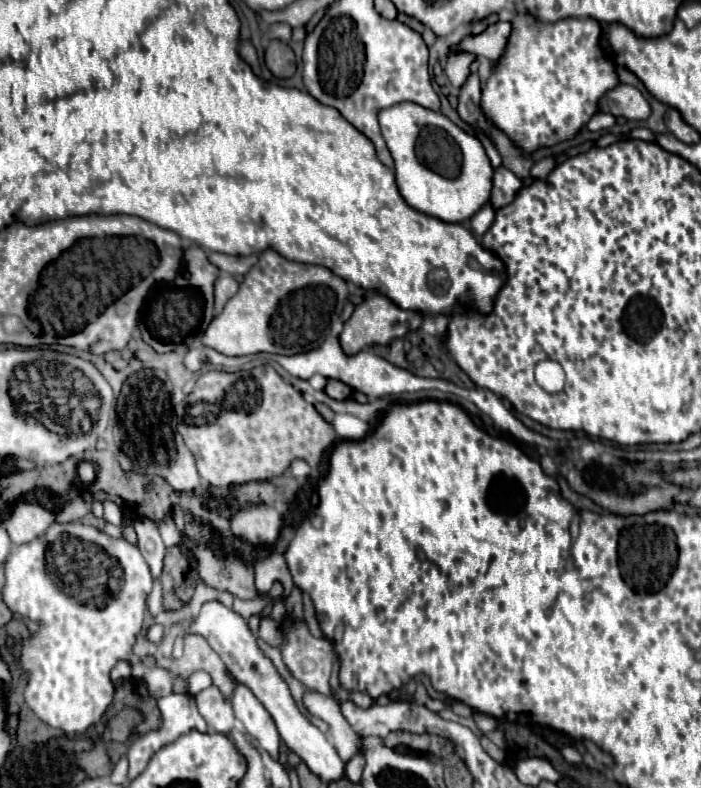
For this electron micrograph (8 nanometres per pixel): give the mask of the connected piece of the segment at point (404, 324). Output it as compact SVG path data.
M375 293L373 297L365 299L361 305L355 307L353 315L345 321L343 325L343 331L339 335L339 343L341 343L341 349L347 353L347 355L355 355L359 353L363 347L367 345L387 345L391 339L397 339L397 337L403 337L407 331L413 331L421 325L423 317L419 313L413 313L413 311L403 311L399 309L395 303L391 303L387 297Z

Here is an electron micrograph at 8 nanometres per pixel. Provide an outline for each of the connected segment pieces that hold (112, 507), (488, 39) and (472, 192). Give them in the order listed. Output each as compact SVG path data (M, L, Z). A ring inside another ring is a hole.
M105 501L105 503L103 503L103 507L105 507L103 519L105 519L105 521L109 521L109 523L113 523L113 525L119 525L119 523L121 523L121 519L123 519L123 511L121 511L121 507L119 507L119 505L115 505L113 501Z
M499 21L499 23L495 23L495 27L489 27L483 35L479 35L479 39L471 39L471 35L467 35L465 39L461 39L455 45L455 49L469 51L473 55L483 55L491 63L495 63L499 59L499 55L503 53L503 47L505 47L509 31L511 31L509 23Z
M397 103L393 107L381 109L379 125L381 125L383 139L395 161L395 181L399 193L409 207L429 217L441 219L445 223L463 223L469 221L485 203L489 203L489 195L493 187L493 167L485 153L485 147L475 135L465 133L443 113L425 109L417 103Z

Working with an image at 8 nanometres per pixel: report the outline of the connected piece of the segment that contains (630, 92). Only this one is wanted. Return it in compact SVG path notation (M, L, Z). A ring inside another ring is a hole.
M623 83L613 91L609 91L605 95L605 101L601 99L599 107L605 113L613 113L615 117L623 115L625 119L633 119L633 121L643 121L651 113L651 107L647 99L641 95L641 91L633 85L623 85Z

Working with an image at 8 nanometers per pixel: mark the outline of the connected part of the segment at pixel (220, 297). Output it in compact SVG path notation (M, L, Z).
M221 275L217 279L217 283L215 283L215 313L219 313L223 309L227 299L231 295L235 295L237 289L239 289L239 283L231 275Z

